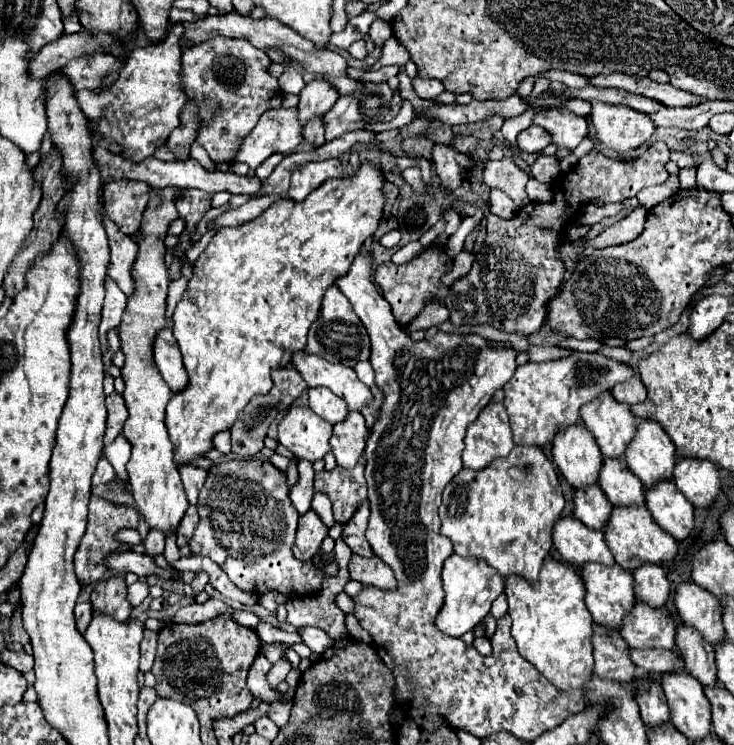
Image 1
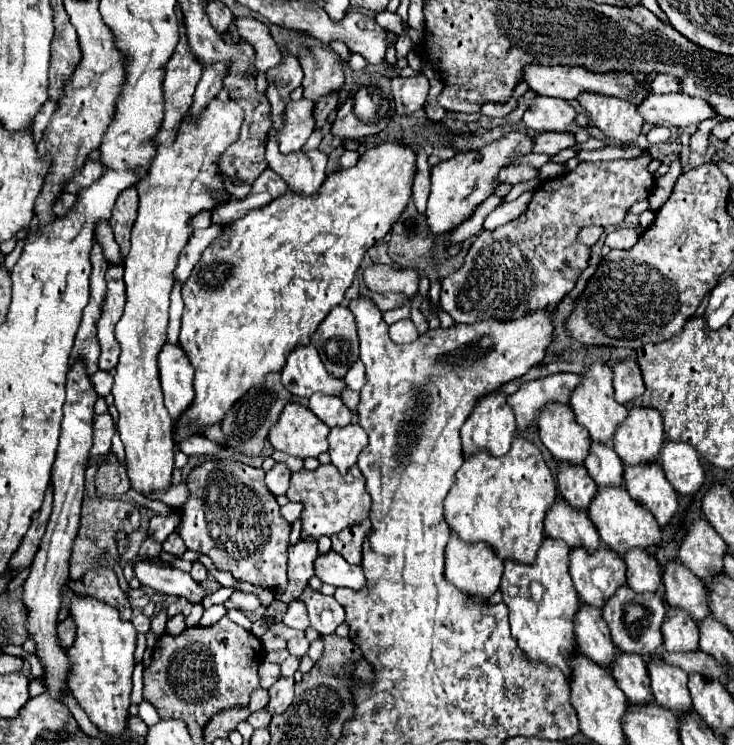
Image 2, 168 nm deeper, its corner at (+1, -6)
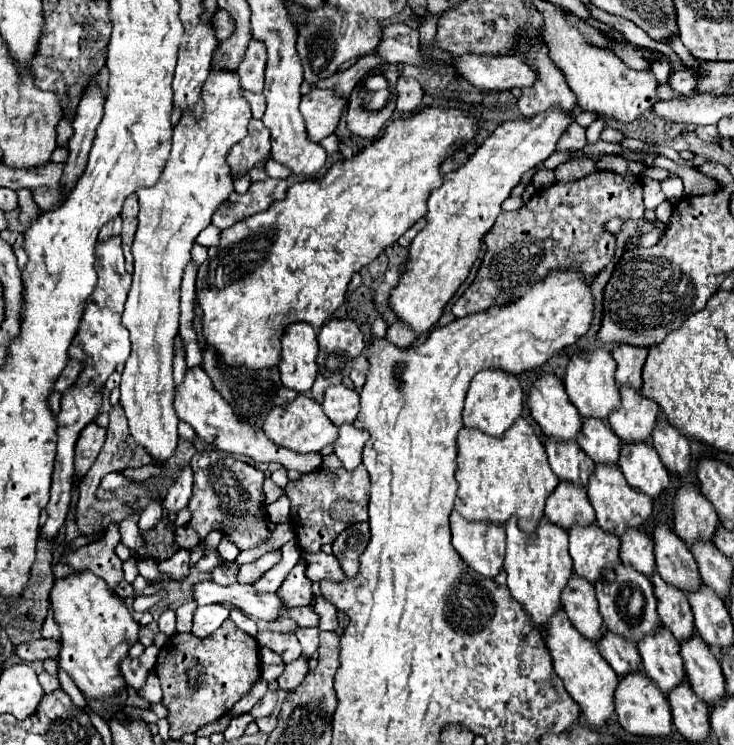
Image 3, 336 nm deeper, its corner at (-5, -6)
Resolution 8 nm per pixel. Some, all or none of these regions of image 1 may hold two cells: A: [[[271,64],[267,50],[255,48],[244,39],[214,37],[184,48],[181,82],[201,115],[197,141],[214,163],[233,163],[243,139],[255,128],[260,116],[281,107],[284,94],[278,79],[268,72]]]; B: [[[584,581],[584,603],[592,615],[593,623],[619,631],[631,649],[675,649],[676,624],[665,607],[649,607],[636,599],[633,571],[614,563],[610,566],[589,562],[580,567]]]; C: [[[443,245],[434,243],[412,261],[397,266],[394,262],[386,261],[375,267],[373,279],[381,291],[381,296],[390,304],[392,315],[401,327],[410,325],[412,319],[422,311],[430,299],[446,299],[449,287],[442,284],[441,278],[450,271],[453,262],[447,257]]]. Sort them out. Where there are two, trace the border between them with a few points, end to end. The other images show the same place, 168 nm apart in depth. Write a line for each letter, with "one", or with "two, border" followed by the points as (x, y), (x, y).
A: one
B: two, border (637, 600), (621, 619), (621, 624), (618, 627), (619, 630)
C: one

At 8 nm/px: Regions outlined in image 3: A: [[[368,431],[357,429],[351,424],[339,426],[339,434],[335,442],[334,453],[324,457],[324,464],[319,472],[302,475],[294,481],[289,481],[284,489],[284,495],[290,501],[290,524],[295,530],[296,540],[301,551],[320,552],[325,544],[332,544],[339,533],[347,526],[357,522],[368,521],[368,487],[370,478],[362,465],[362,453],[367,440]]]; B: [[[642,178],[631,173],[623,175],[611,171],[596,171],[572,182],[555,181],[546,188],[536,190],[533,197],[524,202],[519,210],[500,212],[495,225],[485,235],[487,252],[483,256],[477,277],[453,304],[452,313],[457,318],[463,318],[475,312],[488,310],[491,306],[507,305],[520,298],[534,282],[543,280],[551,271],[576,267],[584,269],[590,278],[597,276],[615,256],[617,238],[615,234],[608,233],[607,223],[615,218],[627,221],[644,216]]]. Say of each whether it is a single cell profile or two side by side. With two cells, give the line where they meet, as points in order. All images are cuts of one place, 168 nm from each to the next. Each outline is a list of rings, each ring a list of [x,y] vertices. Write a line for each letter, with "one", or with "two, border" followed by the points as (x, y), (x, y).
A: two, border (334, 452), (339, 463), (345, 469), (352, 470), (361, 465)
B: one

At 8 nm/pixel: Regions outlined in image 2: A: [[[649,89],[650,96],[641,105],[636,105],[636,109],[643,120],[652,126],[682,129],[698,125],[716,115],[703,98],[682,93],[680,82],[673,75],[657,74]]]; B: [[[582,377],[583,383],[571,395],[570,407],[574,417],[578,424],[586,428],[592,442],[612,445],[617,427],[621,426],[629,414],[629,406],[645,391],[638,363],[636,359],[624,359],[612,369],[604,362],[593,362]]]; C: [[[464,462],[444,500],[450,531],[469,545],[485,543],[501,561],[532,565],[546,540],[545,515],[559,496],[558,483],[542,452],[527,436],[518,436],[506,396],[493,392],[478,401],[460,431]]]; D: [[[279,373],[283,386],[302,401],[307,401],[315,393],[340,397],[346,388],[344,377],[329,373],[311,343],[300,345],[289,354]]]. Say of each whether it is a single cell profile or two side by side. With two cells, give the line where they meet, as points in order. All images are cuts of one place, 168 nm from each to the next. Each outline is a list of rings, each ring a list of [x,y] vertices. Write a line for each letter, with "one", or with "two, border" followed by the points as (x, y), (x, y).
A: two, border (680, 91), (660, 94), (650, 93)
B: two, border (612, 369), (611, 385), (613, 396), (620, 403), (628, 407)
C: two, border (517, 435), (504, 455), (494, 456), (488, 452), (478, 451), (470, 456), (465, 456)
D: one

